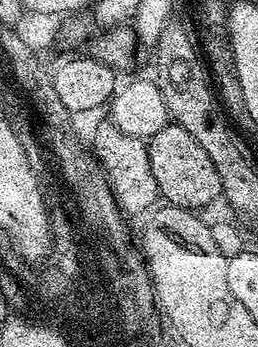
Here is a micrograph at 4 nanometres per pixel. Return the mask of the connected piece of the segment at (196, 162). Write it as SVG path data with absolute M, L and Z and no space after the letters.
M168 125L161 129L147 143L147 152L151 158L153 178L157 180L160 196L172 207L184 207L187 211L198 212L199 207L207 207L216 198L222 196L221 176L213 165L213 160L205 154L205 149L185 133L185 129Z

